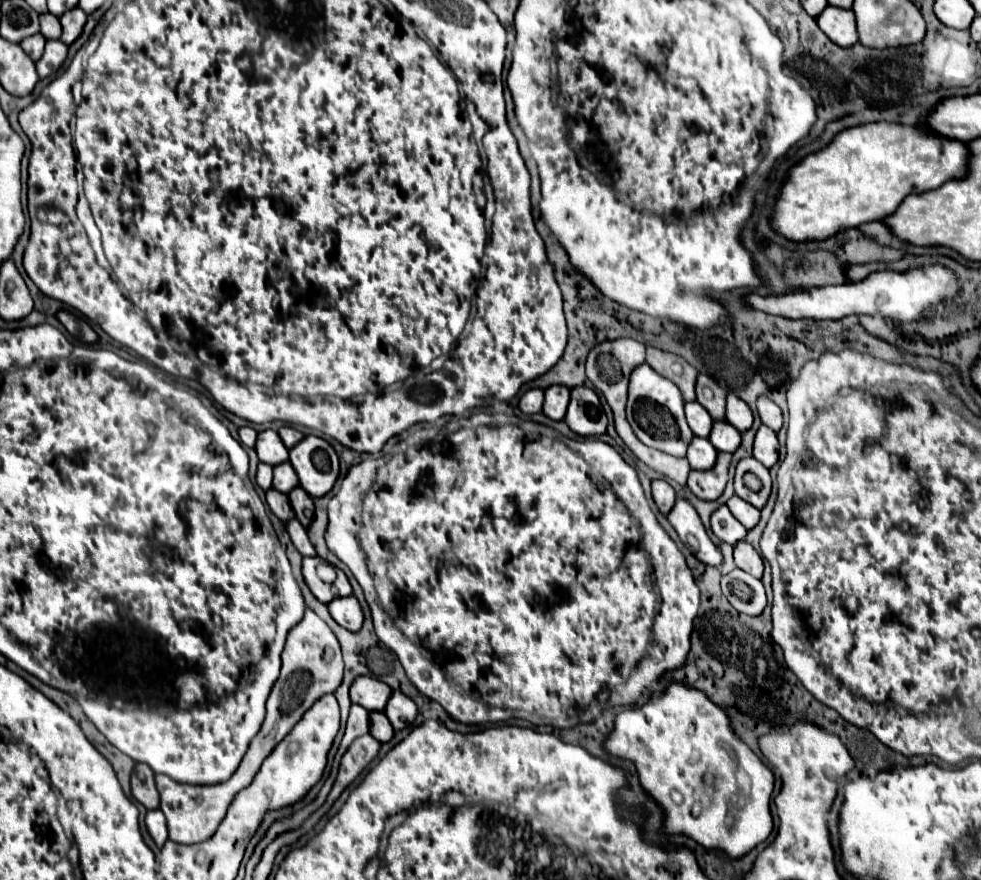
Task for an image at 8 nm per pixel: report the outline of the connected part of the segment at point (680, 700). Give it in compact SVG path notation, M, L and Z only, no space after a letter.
M671 681L661 695L639 709L617 713L615 727L605 737L603 749L611 757L635 763L639 785L663 809L663 833L667 835L685 835L705 849L719 849L729 859L739 859L773 831L769 809L775 783L773 771L733 731L727 711L715 705L703 691L683 681Z

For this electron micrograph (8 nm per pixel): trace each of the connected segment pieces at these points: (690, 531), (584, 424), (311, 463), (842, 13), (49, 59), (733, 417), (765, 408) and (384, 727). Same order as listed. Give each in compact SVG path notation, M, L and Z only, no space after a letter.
M677 499L677 503L673 505L671 513L667 515L669 523L673 525L673 529L677 531L681 543L705 565L709 567L719 567L723 563L723 555L721 551L713 545L713 541L709 539L697 511L691 507L689 501L685 499Z
M579 387L571 391L571 403L565 415L565 423L573 433L581 437L595 437L605 433L607 417L593 389Z
M309 435L289 451L299 485L311 497L327 495L339 477L339 459L335 449L321 437Z
M829 5L817 17L817 25L839 47L853 47L859 41L857 29L855 29L855 15L851 9L845 11L845 9L835 9Z
M49 41L43 57L37 61L37 73L41 79L55 73L67 57L67 45L63 41Z
M735 393L727 395L727 421L741 433L751 429L753 425L753 415L749 405L739 397L735 397Z
M759 397L757 411L759 411L759 417L761 417L763 425L767 425L769 429L773 429L775 433L781 429L781 425L783 425L781 409L769 397Z
M373 711L371 713L371 731L369 731L375 739L379 739L381 743L387 743L391 737L393 737L393 727L391 723L387 721L385 713L379 713L379 711Z

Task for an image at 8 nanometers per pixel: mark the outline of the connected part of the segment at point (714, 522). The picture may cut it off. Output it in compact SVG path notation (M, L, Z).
M723 505L719 507L713 515L711 515L711 527L713 527L713 533L725 541L725 543L739 543L745 535L747 535L747 529L731 515L731 511Z

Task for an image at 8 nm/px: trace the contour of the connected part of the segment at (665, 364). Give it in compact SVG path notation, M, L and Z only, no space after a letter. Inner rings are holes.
M647 347L647 365L659 375L673 381L681 389L685 401L695 401L697 369L691 367L683 357L677 357L655 347Z

